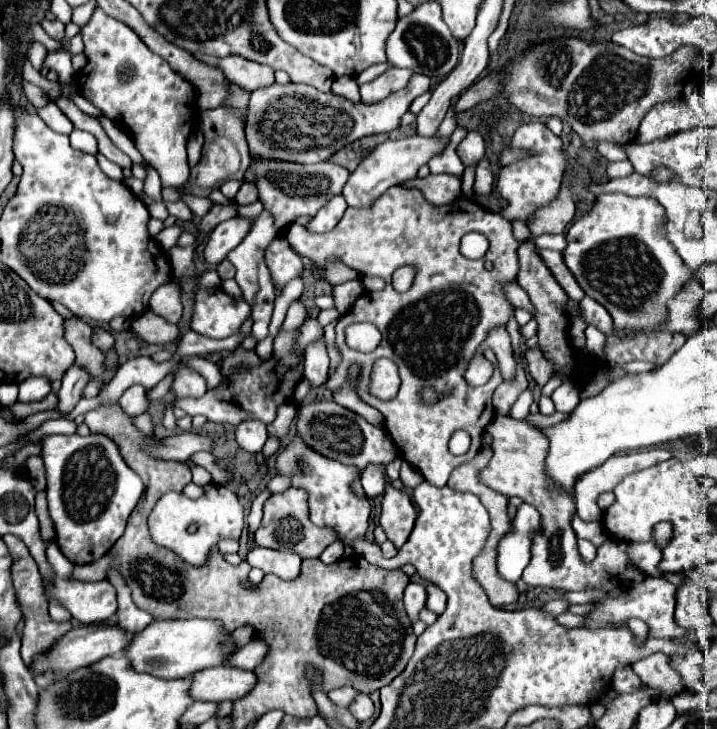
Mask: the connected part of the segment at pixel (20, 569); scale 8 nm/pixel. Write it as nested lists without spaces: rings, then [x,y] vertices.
[[[2,535],[2,541],[6,543],[12,559],[14,559],[14,565],[12,565],[12,581],[14,581],[14,587],[16,587],[16,595],[18,595],[18,603],[20,607],[24,607],[24,633],[22,633],[22,659],[26,663],[28,669],[32,669],[32,663],[36,657],[44,655],[46,651],[50,651],[50,647],[62,637],[66,635],[70,629],[74,629],[72,621],[66,621],[66,623],[56,623],[50,619],[48,615],[48,599],[44,597],[44,585],[42,585],[42,577],[38,573],[38,567],[36,567],[36,561],[32,559],[28,547],[24,547],[24,541],[18,539],[16,535]]]

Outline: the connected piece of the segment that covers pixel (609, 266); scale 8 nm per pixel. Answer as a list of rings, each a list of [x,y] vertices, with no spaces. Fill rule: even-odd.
[[[600,193],[592,209],[582,215],[566,233],[568,247],[564,261],[576,277],[582,291],[598,301],[612,315],[618,331],[640,333],[654,331],[668,317],[668,303],[694,277],[694,271],[684,265],[674,247],[664,239],[664,209],[654,197],[630,197],[624,193]]]

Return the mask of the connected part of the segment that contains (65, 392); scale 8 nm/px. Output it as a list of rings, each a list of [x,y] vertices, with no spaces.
[[[70,367],[62,379],[62,387],[56,391],[58,397],[58,405],[56,411],[60,411],[62,415],[68,415],[74,405],[80,401],[82,397],[82,389],[88,383],[88,375],[84,375],[84,371],[80,371],[80,367]]]

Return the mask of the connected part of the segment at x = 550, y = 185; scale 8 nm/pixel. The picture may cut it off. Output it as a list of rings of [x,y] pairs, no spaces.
[[[542,121],[522,123],[512,137],[512,147],[530,149],[530,151],[534,151],[534,155],[524,161],[504,167],[500,171],[496,189],[498,189],[500,197],[504,197],[508,201],[508,207],[502,211],[502,217],[506,217],[508,221],[512,221],[512,219],[526,221],[530,217],[530,213],[534,213],[542,205],[548,205],[558,195],[560,175],[568,163],[568,155],[566,155],[566,151],[562,151],[560,137],[556,137]]]

